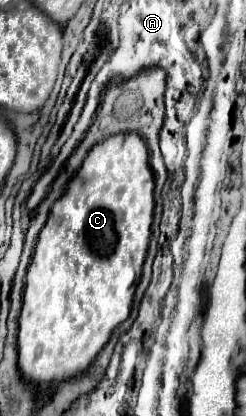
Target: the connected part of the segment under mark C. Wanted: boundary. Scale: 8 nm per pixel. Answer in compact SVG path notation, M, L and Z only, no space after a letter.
M119 133L119 135L111 135L111 137L103 139L101 143L97 143L89 151L89 155L85 157L81 169L71 179L65 195L55 201L55 205L53 205L53 209L49 213L49 221L45 223L45 229L41 229L41 233L39 233L35 255L33 255L33 261L29 265L29 271L27 271L27 283L25 283L25 293L23 293L23 307L21 307L21 315L19 315L19 337L17 337L19 369L21 369L25 379L35 381L35 383L51 383L51 381L65 381L65 379L75 377L77 373L87 369L87 365L105 347L105 343L111 337L111 331L115 327L119 327L129 317L133 293L135 293L135 287L137 287L139 277L141 277L141 267L143 267L143 261L145 261L145 255L147 255L147 247L149 247L149 237L151 237L153 187L155 185L153 185L153 173L151 173L151 167L149 167L149 149L145 151L145 141L137 133Z

